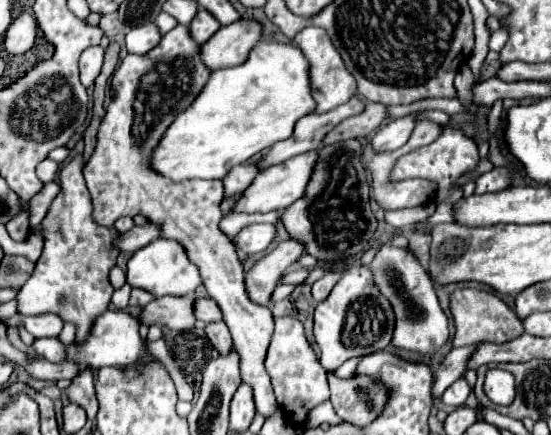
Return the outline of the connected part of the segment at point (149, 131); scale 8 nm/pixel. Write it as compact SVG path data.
M178 25L170 33L166 33L162 37L162 41L150 53L146 53L146 55L126 55L122 59L122 63L118 65L118 69L114 71L112 79L110 79L110 89L112 89L110 105L106 109L102 123L100 123L92 157L88 159L88 163L84 167L84 179L86 179L86 187L90 191L92 205L94 205L92 219L98 225L112 229L114 221L120 219L120 217L144 215L150 223L160 227L160 237L174 239L174 241L182 243L188 259L200 271L202 285L206 287L208 297L218 303L218 307L222 311L222 321L230 329L230 335L234 339L234 347L240 355L242 381L248 383L254 389L256 411L262 413L264 417L268 417L279 408L276 399L274 399L270 377L264 369L264 357L266 357L266 349L268 349L268 343L270 343L270 337L272 337L272 331L274 331L274 319L272 319L272 313L270 313L268 307L256 305L246 295L242 263L236 255L234 245L228 241L228 237L218 227L220 219L224 217L222 211L220 211L220 199L222 199L222 193L224 193L222 181L192 179L192 181L184 181L184 183L170 183L168 179L156 175L150 169L150 163L148 163L152 149L158 145L158 139L164 135L164 131L174 121L174 117L178 113L182 113L196 99L196 95L206 85L208 77L210 77L210 71L200 61L200 47L192 41L188 27L184 27L184 25Z

